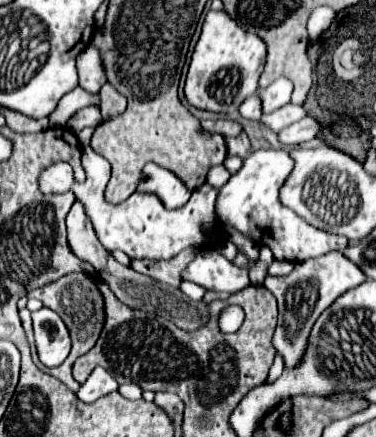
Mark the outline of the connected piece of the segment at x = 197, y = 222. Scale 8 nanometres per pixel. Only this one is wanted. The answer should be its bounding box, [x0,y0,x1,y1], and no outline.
[74,146,224,260]

